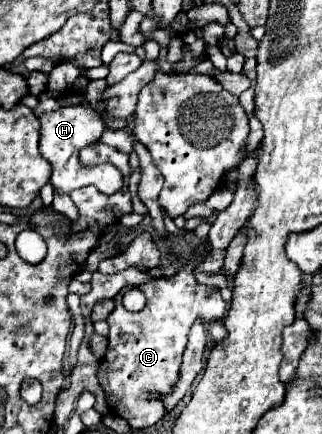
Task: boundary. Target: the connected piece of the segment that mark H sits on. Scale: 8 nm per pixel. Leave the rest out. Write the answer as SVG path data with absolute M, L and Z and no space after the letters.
M68 90L60 96L46 96L40 94L40 106L34 114L40 118L40 152L52 164L52 178L56 194L70 194L76 188L94 184L104 194L114 194L122 188L122 174L112 164L100 164L92 168L84 168L78 160L78 152L96 142L104 132L104 124L100 122L98 114L92 108L78 108L84 102L84 94L76 90Z

